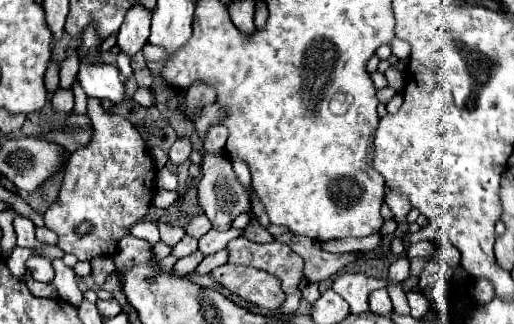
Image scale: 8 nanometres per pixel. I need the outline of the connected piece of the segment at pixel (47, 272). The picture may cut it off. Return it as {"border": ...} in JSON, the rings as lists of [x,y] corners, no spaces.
{"border":[[[33,256],[27,260],[27,270],[35,280],[43,283],[52,282],[55,276],[51,261],[39,256]]]}

